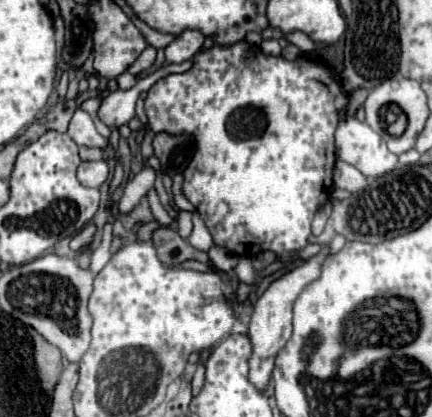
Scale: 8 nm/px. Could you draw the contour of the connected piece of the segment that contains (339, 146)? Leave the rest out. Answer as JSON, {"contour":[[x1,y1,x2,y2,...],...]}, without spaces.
{"contour":[[344,117,334,137,338,159,354,165,366,177,380,177,396,167,398,157,388,151,376,131,356,117]]}

